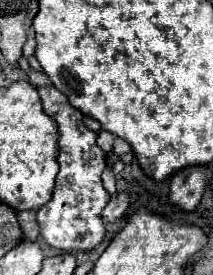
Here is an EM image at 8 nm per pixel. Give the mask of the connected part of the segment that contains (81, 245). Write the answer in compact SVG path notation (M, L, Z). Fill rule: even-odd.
M43 86L37 90L41 96L43 112L57 122L59 132L59 174L53 198L41 206L37 214L41 236L53 248L61 248L65 252L87 252L95 248L105 236L105 224L101 218L101 210L109 202L109 194L101 182L101 174L105 170L105 152L97 146L97 134L83 124L83 114L67 102L65 94L55 90L55 86Z

